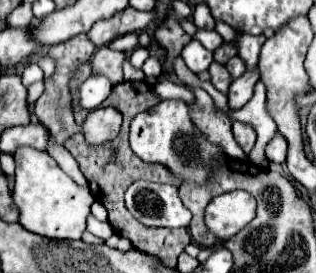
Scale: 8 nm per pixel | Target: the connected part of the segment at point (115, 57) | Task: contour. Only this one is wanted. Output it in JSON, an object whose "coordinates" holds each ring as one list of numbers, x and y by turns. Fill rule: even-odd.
{"coordinates":[[98,47,96,53,92,55,92,75,104,75,108,77,114,85,122,83,122,61,126,59,124,53,112,51,110,47]]}

